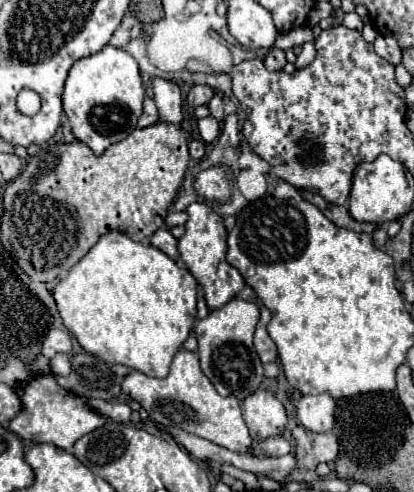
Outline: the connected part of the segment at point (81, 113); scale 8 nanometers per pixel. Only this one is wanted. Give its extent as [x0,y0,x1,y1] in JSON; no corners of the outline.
[63,45,143,155]

